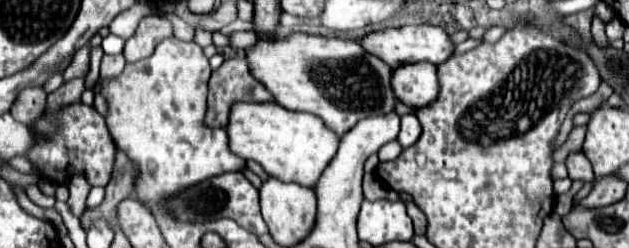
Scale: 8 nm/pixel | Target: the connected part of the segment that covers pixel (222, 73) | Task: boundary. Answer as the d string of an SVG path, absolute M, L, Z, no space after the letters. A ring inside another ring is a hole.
M233 57L223 61L223 65L219 69L215 69L211 73L209 79L209 97L207 97L207 115L205 115L205 123L209 127L227 127L229 123L229 115L231 115L231 107L237 101L253 101L253 103L267 103L273 101L271 91L267 91L267 87L263 87L263 83L259 83L259 79L255 79L251 75L247 57Z

